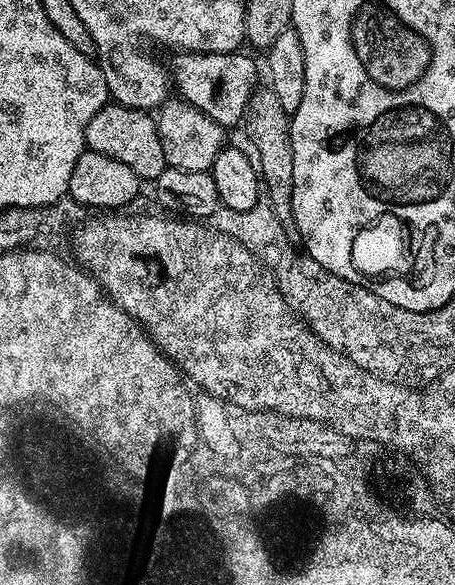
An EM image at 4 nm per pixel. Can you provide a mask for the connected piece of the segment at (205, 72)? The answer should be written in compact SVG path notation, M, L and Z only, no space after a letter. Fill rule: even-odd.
M177 52L172 56L171 78L175 90L190 106L199 108L215 124L226 128L242 125L245 109L251 100L253 91L258 89L257 66L242 52L227 54L195 54L192 52Z

